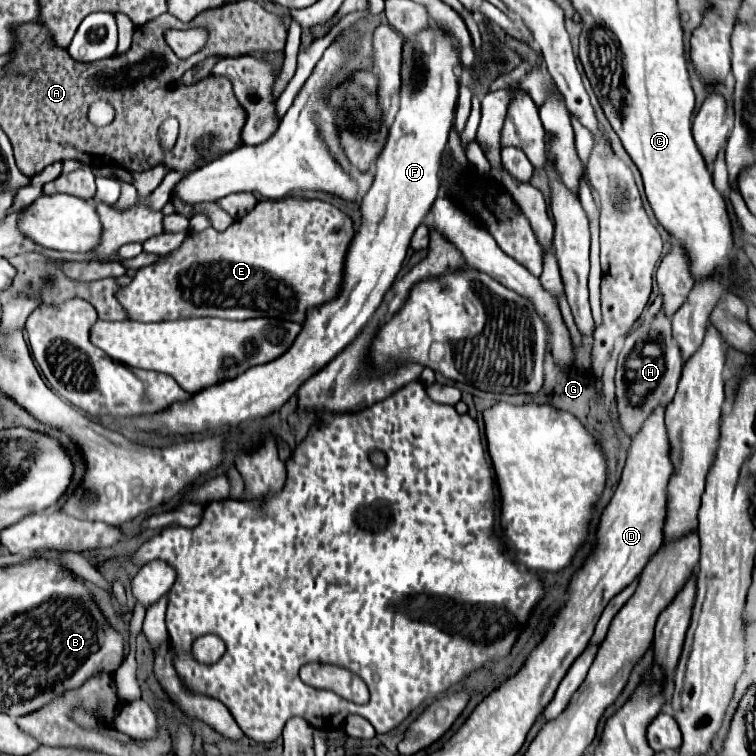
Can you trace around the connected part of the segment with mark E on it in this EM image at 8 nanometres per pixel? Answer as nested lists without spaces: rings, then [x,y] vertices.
[[[284,197],[284,199],[278,199],[278,201],[262,199],[256,205],[254,211],[250,211],[240,221],[234,221],[226,231],[220,233],[216,229],[206,229],[202,233],[190,233],[186,237],[186,241],[182,243],[182,247],[172,251],[166,259],[162,259],[162,261],[158,261],[158,263],[154,263],[150,267],[138,269],[136,277],[132,279],[132,283],[118,291],[118,301],[128,311],[128,317],[136,319],[136,321],[176,321],[176,319],[186,319],[186,317],[222,317],[222,319],[238,319],[238,321],[242,321],[242,319],[252,319],[252,317],[276,317],[276,319],[304,323],[306,321],[306,313],[312,307],[320,307],[324,303],[330,303],[332,299],[336,299],[340,295],[342,281],[344,281],[344,259],[346,259],[348,245],[354,239],[354,235],[356,235],[354,221],[344,211],[336,209],[334,205],[330,205],[326,201],[304,199],[304,197]]]

